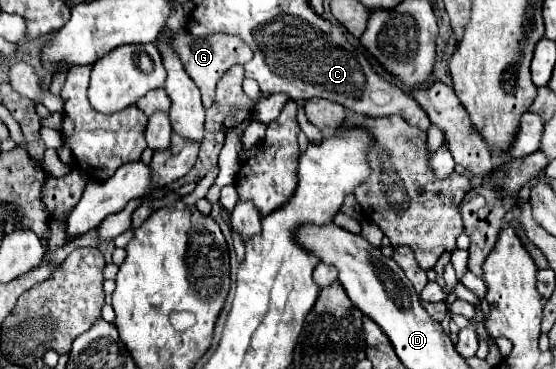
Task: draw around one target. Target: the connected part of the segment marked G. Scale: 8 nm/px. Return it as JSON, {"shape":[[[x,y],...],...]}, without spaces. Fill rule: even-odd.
{"shape":[[[177,33],[171,37],[173,39],[173,49],[175,53],[181,57],[183,69],[187,71],[187,75],[195,81],[195,85],[201,91],[203,97],[203,107],[211,107],[213,99],[215,99],[215,87],[217,81],[225,75],[225,71],[233,65],[243,65],[247,63],[253,53],[249,51],[249,47],[245,47],[245,43],[241,43],[241,39],[233,37],[233,35],[209,35],[209,37],[195,37],[191,33]]]}

